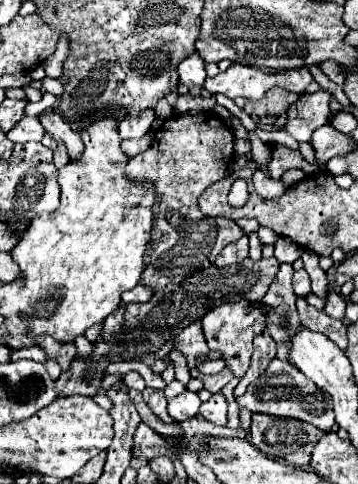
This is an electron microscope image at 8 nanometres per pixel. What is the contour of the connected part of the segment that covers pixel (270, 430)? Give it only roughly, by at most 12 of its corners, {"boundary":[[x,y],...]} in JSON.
{"boundary":[[253,413],[251,445],[305,467],[323,431]]}

